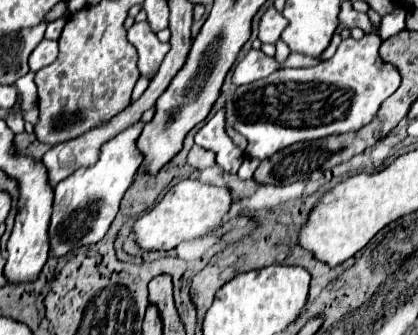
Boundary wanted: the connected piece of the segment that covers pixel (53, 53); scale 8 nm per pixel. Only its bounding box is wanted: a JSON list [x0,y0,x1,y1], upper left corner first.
[30,40,58,72]

